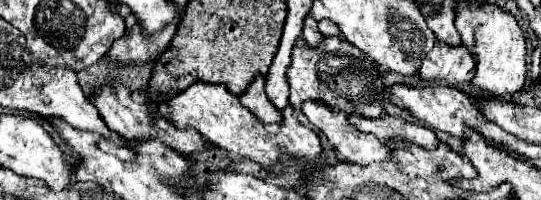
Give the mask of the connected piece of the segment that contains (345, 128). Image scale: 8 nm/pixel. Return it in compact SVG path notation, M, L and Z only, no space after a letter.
M313 100L303 104L301 112L315 126L315 130L319 130L319 134L329 140L333 150L337 150L343 160L365 166L389 158L389 148L381 140L375 140L375 136L353 128L343 112L337 112Z

